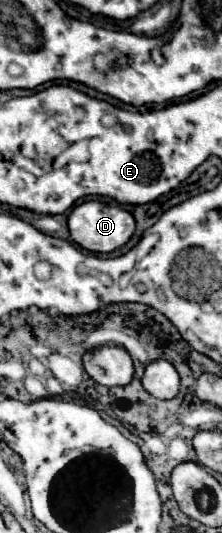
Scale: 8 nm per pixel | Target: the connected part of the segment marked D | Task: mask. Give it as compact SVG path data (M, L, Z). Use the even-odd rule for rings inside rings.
M89 200L75 206L69 214L67 224L69 224L71 240L89 252L111 252L119 246L125 246L135 232L135 220L127 210L119 206L109 206L99 200Z

